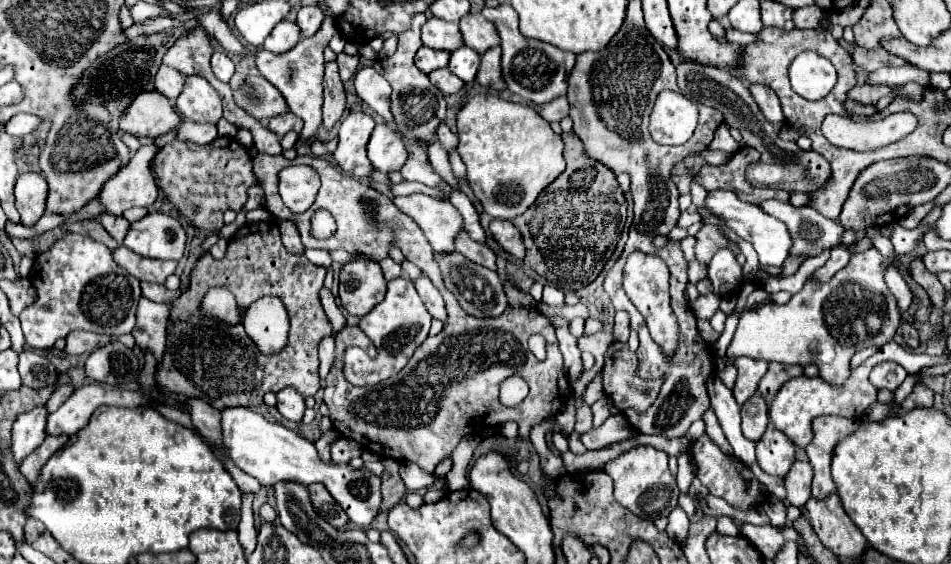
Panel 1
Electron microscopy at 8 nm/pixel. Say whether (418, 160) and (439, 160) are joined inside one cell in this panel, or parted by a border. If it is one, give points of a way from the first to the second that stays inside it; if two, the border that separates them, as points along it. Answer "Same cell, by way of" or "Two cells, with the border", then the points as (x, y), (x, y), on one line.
Two cells, with the border (428, 148), (427, 153), (433, 171), (441, 175), (441, 177), (444, 180)

